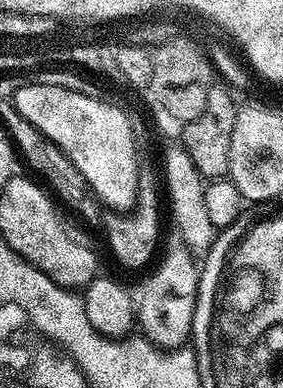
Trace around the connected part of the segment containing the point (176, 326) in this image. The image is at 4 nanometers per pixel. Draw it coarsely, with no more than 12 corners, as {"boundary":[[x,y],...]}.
{"boundary":[[175,244],[137,295],[136,326],[163,352],[191,341],[200,266]]}

